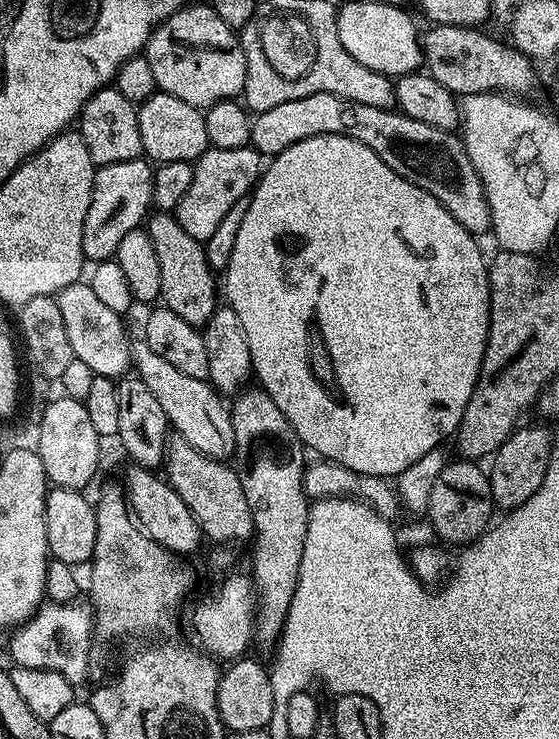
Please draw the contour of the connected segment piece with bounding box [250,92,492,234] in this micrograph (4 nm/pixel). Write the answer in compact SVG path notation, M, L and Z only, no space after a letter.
M324 92L281 102L279 106L252 116L251 147L264 158L277 156L282 150L294 146L294 142L315 136L345 136L362 142L362 146L370 146L370 150L374 150L394 174L406 178L406 182L414 182L414 186L426 190L426 194L434 194L434 198L438 198L438 202L462 222L467 232L481 234L491 229L492 211L478 178L478 170L474 170L474 162L470 162L466 154L464 141L455 131L426 126L426 122L418 122L399 110L366 106L366 102Z

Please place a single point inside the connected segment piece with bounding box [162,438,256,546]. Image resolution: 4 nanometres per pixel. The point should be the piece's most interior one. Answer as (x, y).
(212, 488)

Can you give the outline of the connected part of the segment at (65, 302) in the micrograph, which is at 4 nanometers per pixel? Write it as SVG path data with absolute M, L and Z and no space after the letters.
M77 282L66 286L56 296L58 310L62 310L62 322L66 322L66 334L70 337L70 350L75 359L86 362L90 370L96 376L111 376L113 378L124 378L129 375L132 363L132 345L130 335L124 330L121 313L110 310L99 298L94 295L91 283Z

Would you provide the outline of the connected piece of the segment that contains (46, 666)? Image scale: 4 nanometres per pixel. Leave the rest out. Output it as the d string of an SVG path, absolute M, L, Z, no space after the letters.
M48 602L7 637L12 664L34 670L54 670L73 686L86 680L86 653L90 647L94 613L87 603Z

